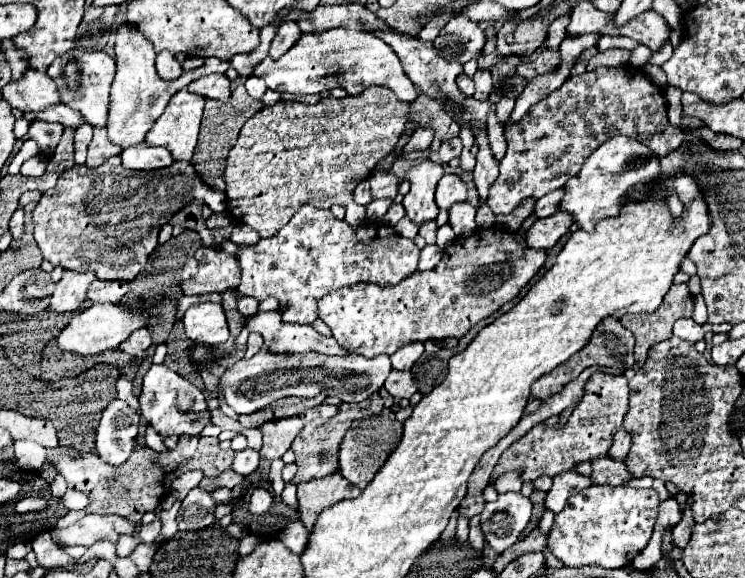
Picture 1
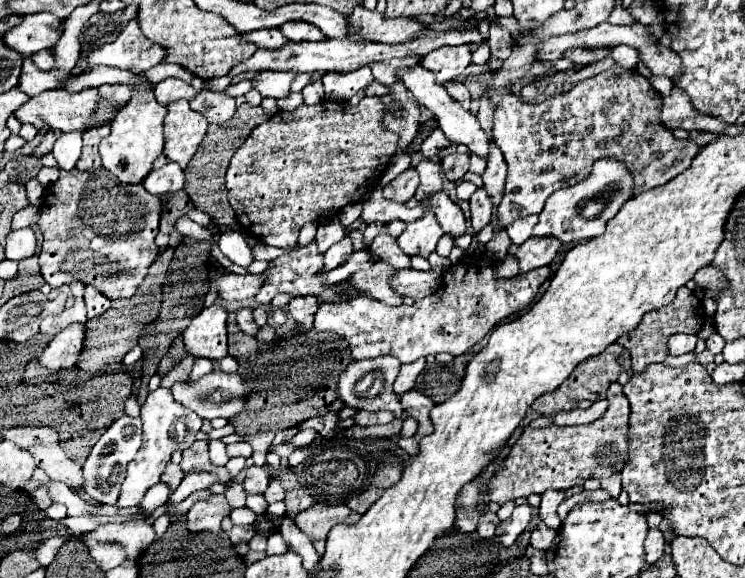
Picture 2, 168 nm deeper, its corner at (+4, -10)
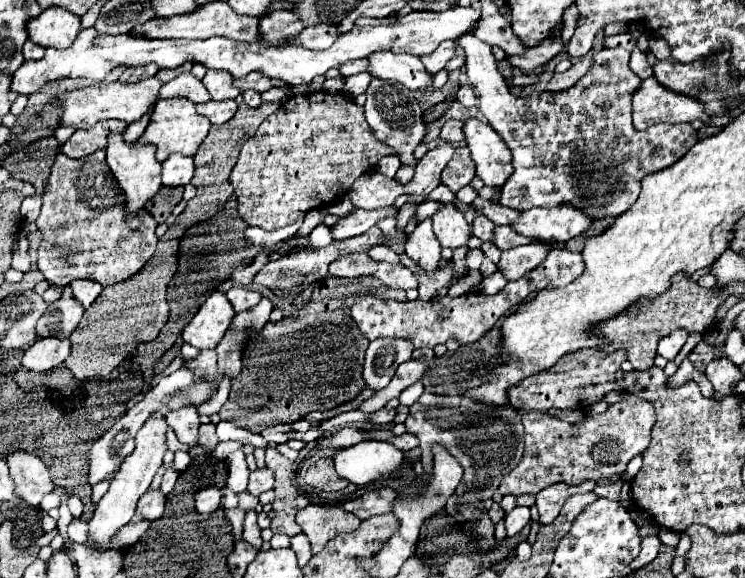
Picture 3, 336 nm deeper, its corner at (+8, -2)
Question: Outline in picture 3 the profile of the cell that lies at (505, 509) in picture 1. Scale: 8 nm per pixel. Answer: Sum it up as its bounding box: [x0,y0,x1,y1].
[505,507,531,537]

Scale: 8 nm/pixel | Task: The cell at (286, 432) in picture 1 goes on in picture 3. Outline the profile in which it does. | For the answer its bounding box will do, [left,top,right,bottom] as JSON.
[313,411,371,433]

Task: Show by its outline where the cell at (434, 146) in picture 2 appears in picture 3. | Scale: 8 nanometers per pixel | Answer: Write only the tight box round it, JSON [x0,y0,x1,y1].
[441,121,465,143]

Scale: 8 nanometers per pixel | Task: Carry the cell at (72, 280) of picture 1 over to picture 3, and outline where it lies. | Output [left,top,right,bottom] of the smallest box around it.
[37,287,83,339]

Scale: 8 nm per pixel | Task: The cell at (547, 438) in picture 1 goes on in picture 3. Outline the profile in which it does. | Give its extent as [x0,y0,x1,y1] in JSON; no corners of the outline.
[501,395,655,495]

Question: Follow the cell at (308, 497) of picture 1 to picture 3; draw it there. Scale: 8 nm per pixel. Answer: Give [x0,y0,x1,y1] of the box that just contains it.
[297,505,359,553]

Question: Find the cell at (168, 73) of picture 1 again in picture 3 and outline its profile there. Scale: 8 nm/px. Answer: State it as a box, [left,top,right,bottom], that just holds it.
[159,73,211,103]

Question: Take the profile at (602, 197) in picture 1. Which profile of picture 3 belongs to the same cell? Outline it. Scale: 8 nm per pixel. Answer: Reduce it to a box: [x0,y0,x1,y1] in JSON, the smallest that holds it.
[511,205,593,243]

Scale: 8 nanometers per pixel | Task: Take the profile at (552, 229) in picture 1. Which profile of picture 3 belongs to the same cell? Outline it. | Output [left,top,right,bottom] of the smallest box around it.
[497,243,549,281]

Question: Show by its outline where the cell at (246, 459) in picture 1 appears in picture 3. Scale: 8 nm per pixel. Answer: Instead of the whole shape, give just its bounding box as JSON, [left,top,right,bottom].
[247,467,275,497]

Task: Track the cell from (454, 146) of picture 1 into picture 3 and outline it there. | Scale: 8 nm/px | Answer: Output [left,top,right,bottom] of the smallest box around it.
[441,147,475,193]

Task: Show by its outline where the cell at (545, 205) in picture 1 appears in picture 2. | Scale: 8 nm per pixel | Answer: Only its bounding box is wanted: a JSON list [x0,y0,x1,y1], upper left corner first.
[507,215,539,245]

